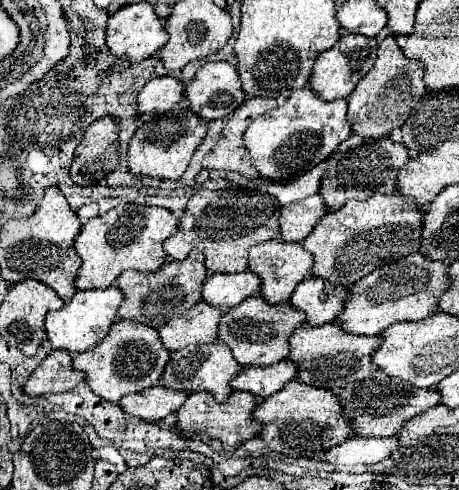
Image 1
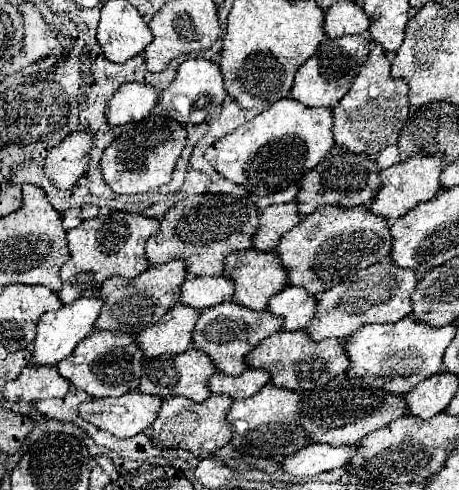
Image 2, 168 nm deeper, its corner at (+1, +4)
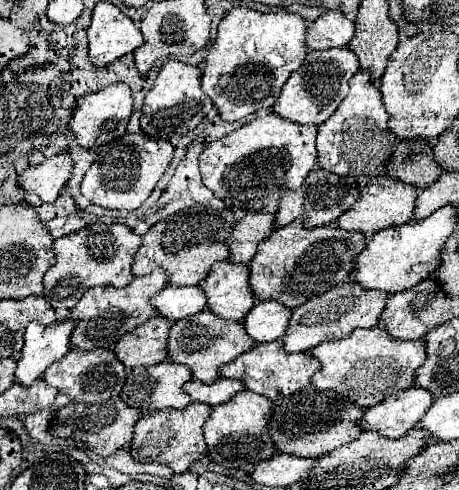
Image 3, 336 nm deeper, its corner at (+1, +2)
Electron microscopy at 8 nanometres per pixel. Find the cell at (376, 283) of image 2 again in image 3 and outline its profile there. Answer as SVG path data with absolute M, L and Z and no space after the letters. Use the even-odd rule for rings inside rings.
M352 277L346 281L346 285L338 285L334 289L328 289L326 293L312 297L304 305L296 307L288 331L284 335L284 349L290 353L296 351L308 351L324 341L336 341L348 337L354 329L372 329L380 323L380 315L386 307L390 293L382 293L378 289L364 289L360 283L356 283Z

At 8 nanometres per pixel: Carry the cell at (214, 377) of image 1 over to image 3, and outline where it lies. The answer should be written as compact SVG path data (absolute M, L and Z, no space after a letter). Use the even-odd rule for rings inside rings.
M164 361L158 365L150 365L146 369L130 369L126 377L126 385L122 387L120 399L132 407L138 407L142 411L160 411L160 409L186 409L192 399L184 391L184 383L192 379L190 367L184 363L174 363L174 361Z

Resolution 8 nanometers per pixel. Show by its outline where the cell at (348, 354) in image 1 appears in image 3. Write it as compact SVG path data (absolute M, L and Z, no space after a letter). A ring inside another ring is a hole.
M270 341L270 343L258 343L252 351L238 355L234 361L224 365L220 369L220 377L240 379L246 383L246 389L266 395L272 401L278 401L282 397L296 393L304 385L308 385L316 371L320 371L320 361L316 357L312 357L308 351L286 353L282 341Z

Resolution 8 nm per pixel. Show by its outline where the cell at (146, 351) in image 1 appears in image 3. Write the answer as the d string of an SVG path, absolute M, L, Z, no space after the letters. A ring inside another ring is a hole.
M70 349L70 353L50 365L44 373L44 381L58 391L70 395L78 403L106 403L110 399L116 399L126 383L126 365L118 361L112 349L92 349L92 351L82 351L82 349Z

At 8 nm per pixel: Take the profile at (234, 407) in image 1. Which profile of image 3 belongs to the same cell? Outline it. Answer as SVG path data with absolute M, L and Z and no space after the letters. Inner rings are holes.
M190 403L182 411L164 409L158 413L142 413L140 421L134 427L134 439L132 439L132 451L136 461L168 463L174 473L188 471L188 467L208 451L202 431L204 431L204 423L210 417L210 411L212 411L210 405Z

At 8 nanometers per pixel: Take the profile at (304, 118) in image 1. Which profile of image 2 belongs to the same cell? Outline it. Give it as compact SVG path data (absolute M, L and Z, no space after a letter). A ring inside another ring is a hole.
M296 99L272 103L252 121L224 135L206 149L206 159L228 181L242 185L250 195L270 195L296 185L334 147L332 111L326 107L308 109Z

